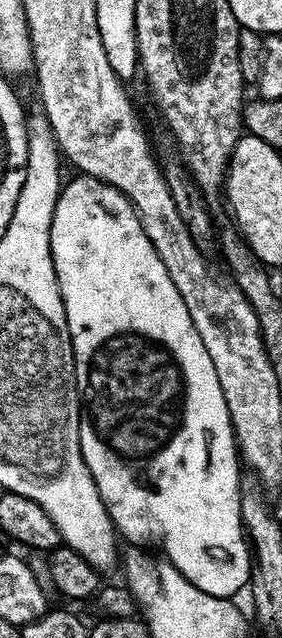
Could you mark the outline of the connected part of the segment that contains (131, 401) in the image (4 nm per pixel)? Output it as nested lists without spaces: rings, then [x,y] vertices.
[[[75,176],[71,183],[64,185],[59,192],[51,225],[51,259],[55,265],[55,275],[59,281],[59,291],[65,304],[65,316],[75,357],[75,380],[85,395],[85,414],[91,417],[92,430],[80,429],[81,456],[97,484],[97,492],[105,504],[116,531],[128,539],[128,543],[144,548],[158,548],[162,557],[171,562],[201,592],[218,598],[236,597],[239,589],[251,581],[251,552],[247,549],[247,536],[243,532],[241,504],[239,503],[239,475],[241,454],[235,444],[235,429],[231,426],[231,413],[221,392],[221,380],[217,380],[217,368],[197,336],[197,328],[181,300],[181,292],[169,280],[169,271],[161,264],[157,248],[145,236],[145,228],[139,213],[131,202],[117,188],[113,188],[100,178]]]

